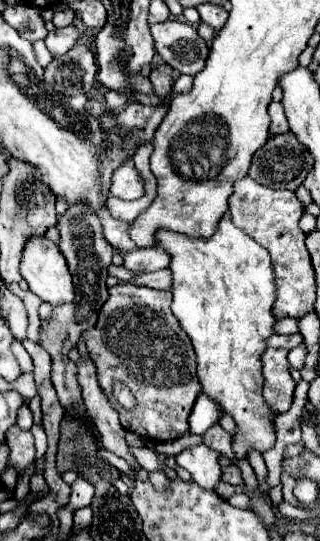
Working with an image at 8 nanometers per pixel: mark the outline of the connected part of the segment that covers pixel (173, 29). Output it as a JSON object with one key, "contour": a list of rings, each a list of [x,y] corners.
{"contour":[[[177,20],[153,24],[151,36],[155,40],[155,50],[171,68],[189,76],[203,70],[209,50],[191,24]]]}

